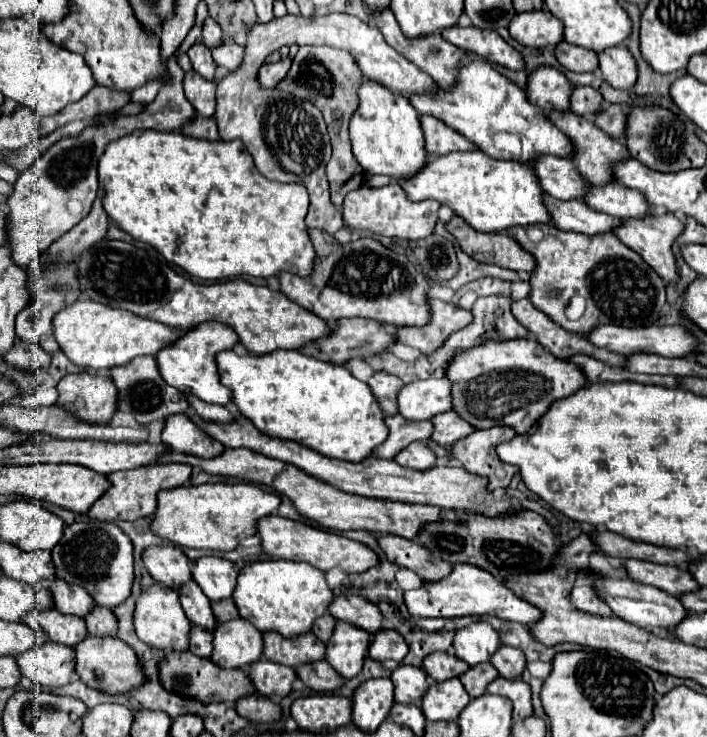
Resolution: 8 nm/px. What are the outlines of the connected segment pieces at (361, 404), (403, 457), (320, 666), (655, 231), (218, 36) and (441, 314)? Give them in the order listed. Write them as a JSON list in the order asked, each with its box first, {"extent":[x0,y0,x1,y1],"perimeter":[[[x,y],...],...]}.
[{"extent":[217,349,389,463],"perimeter":[[[283,349],[269,355],[237,355],[235,351],[223,351],[217,355],[217,365],[221,383],[233,391],[233,403],[239,407],[239,413],[249,417],[253,425],[257,425],[257,429],[269,437],[285,437],[289,441],[307,445],[325,457],[361,463],[389,435],[383,411],[369,385],[355,379],[341,365],[323,363],[299,351]]]},{"extent":[395,441,435,471],"perimeter":[[[417,441],[413,445],[409,445],[409,449],[403,449],[395,461],[399,465],[405,465],[409,469],[417,469],[417,471],[427,471],[427,469],[433,469],[435,467],[435,453],[423,443],[423,441]]]},{"extent":[295,661,343,693],"perimeter":[[[313,661],[307,665],[299,665],[295,673],[309,689],[317,693],[331,693],[343,685],[343,677],[327,661]]]},{"extent":[617,213,685,283],"perimeter":[[[663,213],[663,215],[653,217],[653,221],[625,221],[625,229],[621,229],[621,233],[617,233],[617,237],[629,249],[639,253],[649,263],[649,267],[653,267],[657,271],[657,275],[665,283],[679,283],[679,271],[677,271],[677,263],[675,263],[675,255],[673,255],[673,243],[683,231],[685,231],[683,223],[673,213]]]},{"extent":[201,17,223,47],"perimeter":[[[207,17],[207,19],[203,21],[203,33],[201,33],[201,37],[203,37],[203,43],[205,43],[207,47],[215,47],[215,45],[221,43],[223,31],[221,31],[221,27],[219,27],[217,21],[213,21],[211,17]]]},{"extent":[397,299,473,355],"perimeter":[[[429,299],[433,309],[433,323],[421,327],[421,329],[397,329],[397,341],[407,343],[415,349],[419,349],[425,355],[435,353],[447,337],[463,327],[467,327],[473,319],[471,311],[461,309],[453,303],[445,303],[439,299]]]}]

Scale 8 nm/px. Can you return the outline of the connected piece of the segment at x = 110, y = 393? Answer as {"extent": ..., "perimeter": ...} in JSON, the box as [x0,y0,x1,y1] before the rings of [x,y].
{"extent":[55,371,117,421],"perimeter":[[[87,371],[71,373],[59,381],[57,389],[59,389],[59,399],[55,405],[69,409],[69,413],[81,417],[83,421],[111,421],[113,413],[117,411],[117,387],[105,373],[95,373],[95,375],[89,375]]]}

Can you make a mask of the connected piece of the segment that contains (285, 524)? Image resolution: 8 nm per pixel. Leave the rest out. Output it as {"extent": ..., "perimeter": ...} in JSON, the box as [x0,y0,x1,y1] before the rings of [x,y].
{"extent":[259,515,379,573],"perimeter":[[[271,515],[259,521],[259,537],[263,543],[263,551],[269,553],[271,557],[289,559],[289,561],[305,561],[323,573],[333,567],[341,567],[345,573],[363,573],[379,563],[377,553],[359,541],[351,541],[343,535],[317,529],[301,521],[291,521],[279,515]]]}

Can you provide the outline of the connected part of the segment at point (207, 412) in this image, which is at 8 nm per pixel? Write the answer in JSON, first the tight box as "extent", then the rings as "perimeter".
{"extent":[187,397,233,421],"perimeter":[[[187,397],[191,407],[201,413],[201,417],[209,417],[209,421],[229,421],[229,417],[233,417],[225,407],[221,405],[209,405],[209,403],[201,403],[197,397]]]}

